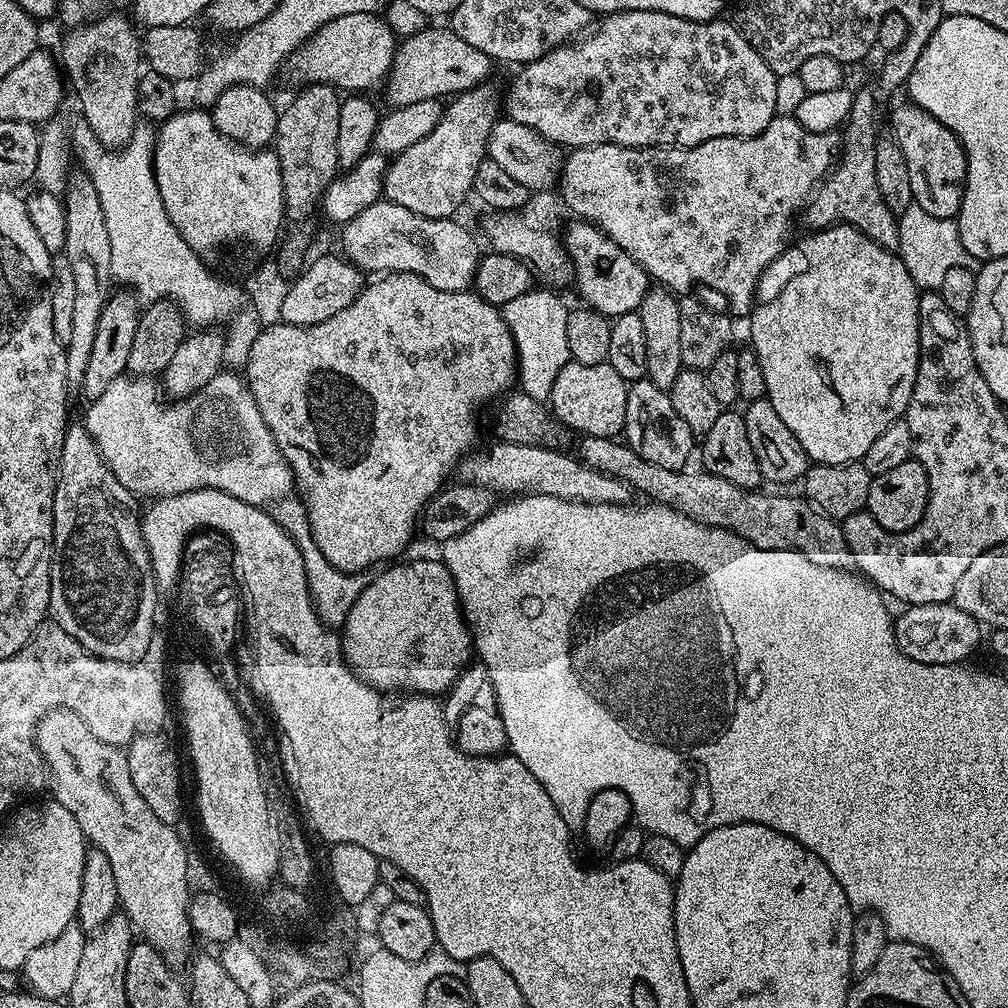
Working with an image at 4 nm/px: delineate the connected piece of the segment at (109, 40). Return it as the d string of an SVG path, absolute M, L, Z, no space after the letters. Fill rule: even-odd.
M108 15L71 29L58 56L71 91L72 88L76 91L80 112L88 123L85 124L87 131L105 149L119 150L127 144L138 123L136 91L142 75L142 44L127 15Z

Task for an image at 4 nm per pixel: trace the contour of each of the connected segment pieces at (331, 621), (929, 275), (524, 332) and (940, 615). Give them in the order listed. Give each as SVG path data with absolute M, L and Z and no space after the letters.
M291 496L277 500L271 513L278 522L278 526L289 535L301 554L302 566L306 570L306 582L316 612L329 628L339 629L347 620L348 612L354 606L354 602L362 594L366 583L365 577L354 572L343 572L330 566L330 562L326 562L326 554L322 554L322 550L318 550L318 542L314 542L314 534L310 530L308 509L305 508L303 499Z
M915 202L898 218L898 238L900 260L906 270L910 270L910 278L914 278L916 287L921 290L939 290L942 278L949 270L954 270L954 266L962 266L966 270L976 272L982 263L968 253L966 246L962 246L955 219L934 218L934 214L926 214L926 210L922 210L922 206Z
M539 290L523 292L502 308L504 321L510 326L516 343L518 380L519 383L524 383L521 384L522 391L530 394L530 398L541 402L551 397L554 378L558 378L558 370L562 370L562 366L570 362L566 346L566 318L569 309L552 300L553 293L548 292Z
M954 603L913 604L895 617L896 644L914 662L923 664L963 664L980 644L982 625Z

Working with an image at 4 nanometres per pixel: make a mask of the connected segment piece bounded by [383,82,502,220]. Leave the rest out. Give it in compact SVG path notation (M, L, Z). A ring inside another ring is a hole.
M485 82L469 92L459 93L445 107L438 126L426 138L394 157L384 175L383 199L406 206L406 210L414 210L422 218L447 220L457 215L464 199L473 195L472 183L478 166L486 158L490 130L502 112L501 93L496 93L490 85Z

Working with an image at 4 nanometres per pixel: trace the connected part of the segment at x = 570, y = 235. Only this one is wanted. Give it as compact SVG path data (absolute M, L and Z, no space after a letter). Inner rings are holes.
M579 218L562 235L562 245L572 261L572 276L576 288L587 307L593 308L603 316L615 318L630 314L639 309L644 295L650 287L650 277L626 250L622 250L600 228L594 227L587 220Z

